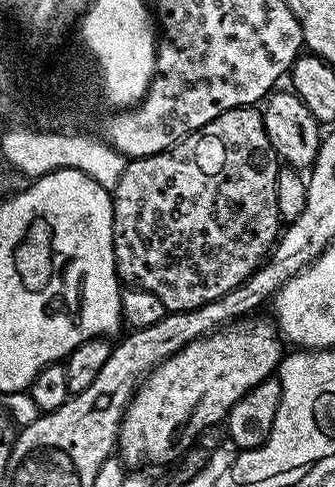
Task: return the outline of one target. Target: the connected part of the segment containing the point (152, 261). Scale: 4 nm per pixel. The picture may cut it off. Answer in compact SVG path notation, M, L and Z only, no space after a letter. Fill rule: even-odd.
M242 108L223 112L215 120L203 124L195 132L191 132L183 140L176 142L169 150L159 152L155 156L134 158L126 161L123 176L119 176L119 184L111 191L113 195L113 259L117 265L117 277L126 287L138 286L163 300L166 311L190 310L203 304L211 304L211 300L219 300L227 296L235 288L239 288L253 275L254 270L269 257L283 229L279 216L279 200L275 200L275 184L279 159L273 150L271 140L267 140L265 125L261 119L262 111L257 108Z

